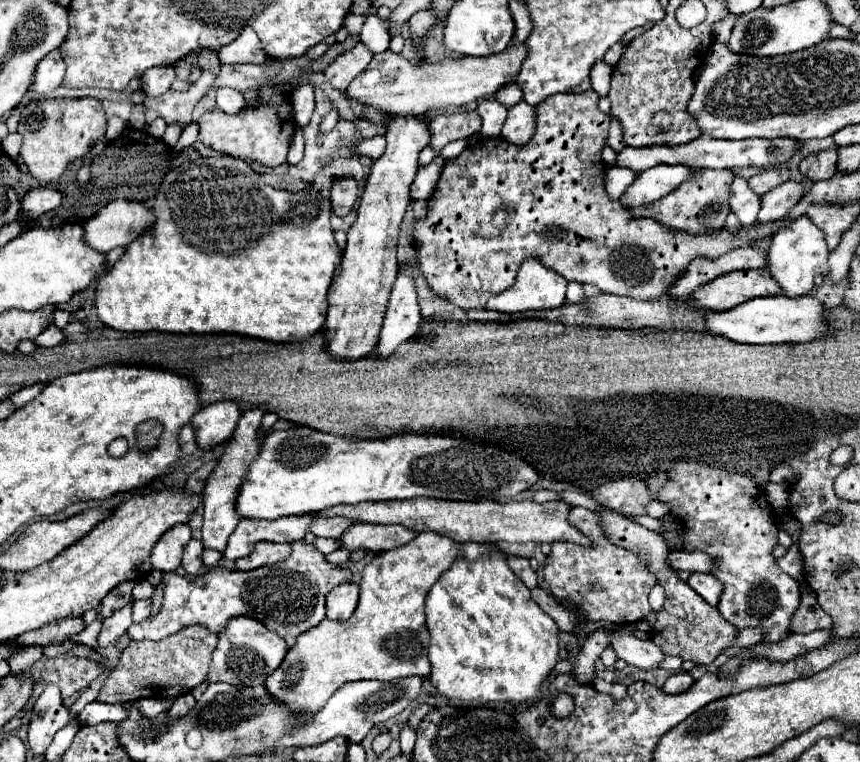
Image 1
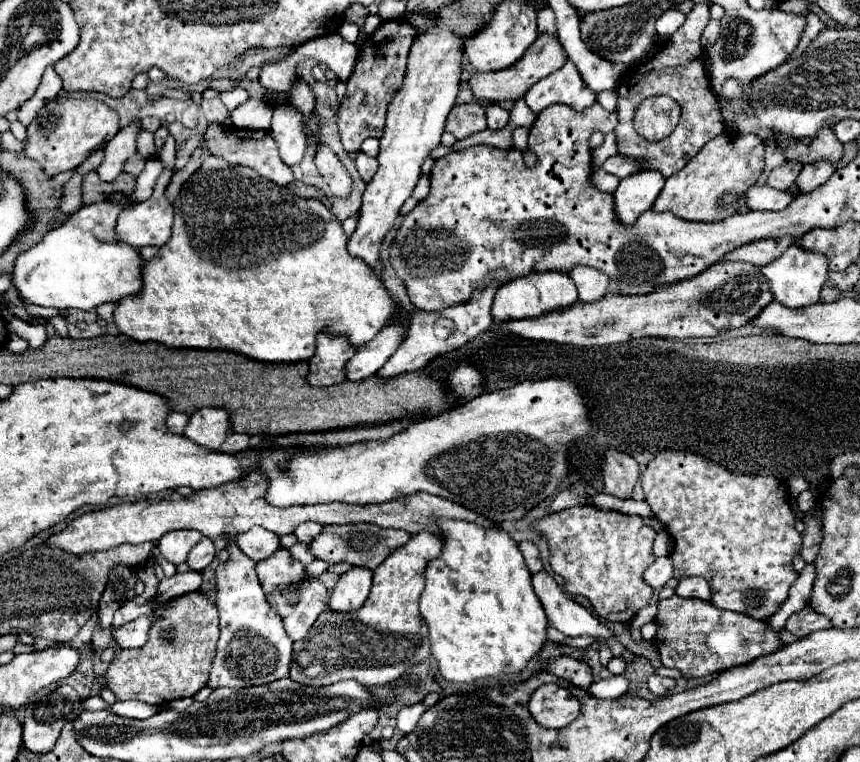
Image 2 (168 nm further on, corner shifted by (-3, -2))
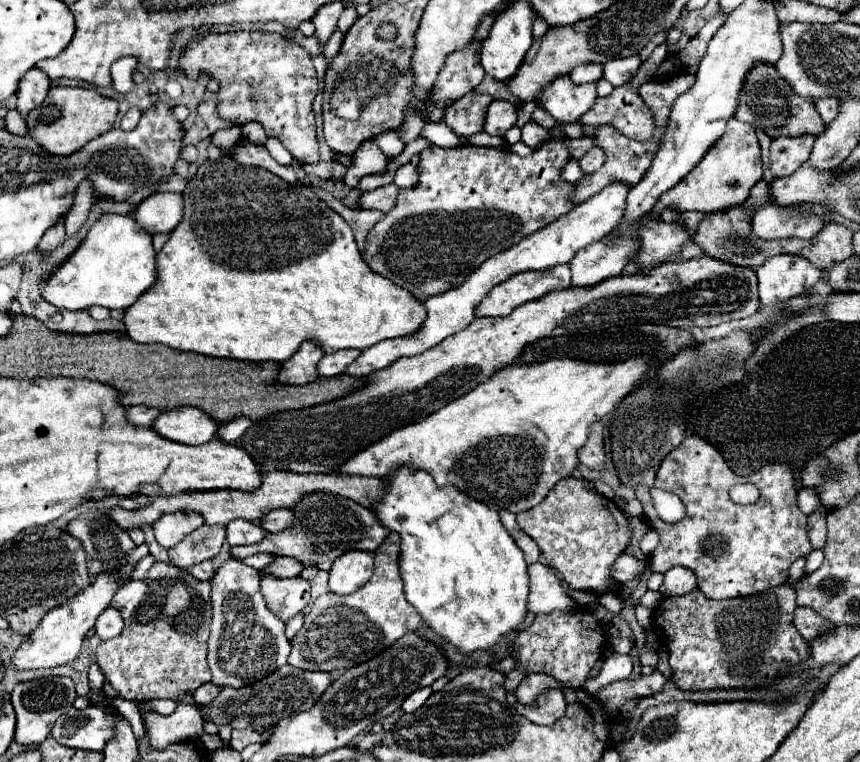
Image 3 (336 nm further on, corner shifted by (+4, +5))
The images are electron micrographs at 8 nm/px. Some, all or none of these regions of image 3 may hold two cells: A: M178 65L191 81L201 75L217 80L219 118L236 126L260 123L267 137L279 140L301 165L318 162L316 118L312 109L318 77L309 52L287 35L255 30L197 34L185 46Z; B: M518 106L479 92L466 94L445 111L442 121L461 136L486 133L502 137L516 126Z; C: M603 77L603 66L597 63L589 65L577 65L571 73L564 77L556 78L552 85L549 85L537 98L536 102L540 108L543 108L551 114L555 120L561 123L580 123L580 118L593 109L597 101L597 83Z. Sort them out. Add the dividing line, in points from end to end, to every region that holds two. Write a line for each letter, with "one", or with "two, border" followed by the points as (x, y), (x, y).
A: one
B: two, border (494, 100), (486, 110), (482, 128), (484, 132)
C: two, border (568, 74), (568, 77), (574, 83), (595, 83)

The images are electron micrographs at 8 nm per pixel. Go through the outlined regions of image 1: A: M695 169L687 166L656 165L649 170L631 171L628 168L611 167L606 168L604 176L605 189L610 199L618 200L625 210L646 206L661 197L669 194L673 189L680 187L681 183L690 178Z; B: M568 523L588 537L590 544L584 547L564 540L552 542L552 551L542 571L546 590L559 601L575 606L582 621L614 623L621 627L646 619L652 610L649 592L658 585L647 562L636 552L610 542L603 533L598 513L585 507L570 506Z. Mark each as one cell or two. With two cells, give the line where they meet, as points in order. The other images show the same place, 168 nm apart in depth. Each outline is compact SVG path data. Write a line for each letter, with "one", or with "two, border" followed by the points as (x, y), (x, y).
A: two, border (638, 173), (627, 187), (618, 200)
B: one

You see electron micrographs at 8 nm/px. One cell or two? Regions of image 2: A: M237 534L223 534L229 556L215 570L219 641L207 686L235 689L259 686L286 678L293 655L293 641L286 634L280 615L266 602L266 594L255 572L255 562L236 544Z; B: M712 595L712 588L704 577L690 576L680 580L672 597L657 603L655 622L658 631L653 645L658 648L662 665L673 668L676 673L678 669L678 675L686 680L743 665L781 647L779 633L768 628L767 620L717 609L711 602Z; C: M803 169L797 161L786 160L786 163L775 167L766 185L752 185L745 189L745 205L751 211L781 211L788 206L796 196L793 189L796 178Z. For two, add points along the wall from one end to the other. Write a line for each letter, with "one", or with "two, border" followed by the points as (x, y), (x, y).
A: one
B: two, border (674, 592), (686, 597), (710, 601)
C: two, border (767, 183), (770, 187), (778, 190), (792, 191)

